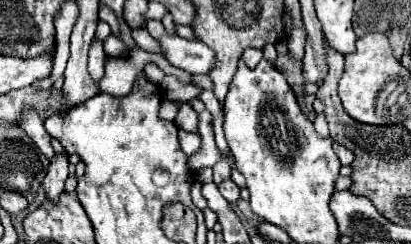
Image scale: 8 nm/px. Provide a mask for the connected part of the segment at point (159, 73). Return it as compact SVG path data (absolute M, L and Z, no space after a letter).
M148 63L143 72L145 78L156 85L160 85L165 76L164 72L154 63Z

